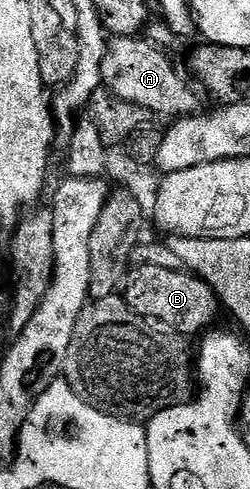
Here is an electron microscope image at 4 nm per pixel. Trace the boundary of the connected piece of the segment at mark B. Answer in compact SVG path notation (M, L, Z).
M135 267L127 279L126 301L134 313L185 336L203 335L217 325L216 317L222 314L220 299L216 297L210 284L187 269Z

